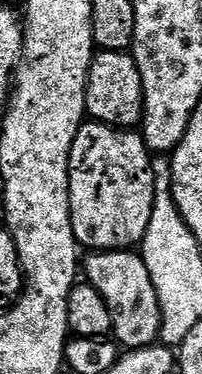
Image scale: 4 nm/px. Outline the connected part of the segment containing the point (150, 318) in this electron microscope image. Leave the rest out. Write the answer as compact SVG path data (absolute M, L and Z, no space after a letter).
M137 250L125 251L94 251L84 259L84 279L90 283L100 297L108 305L108 313L112 313L112 335L123 348L152 347L159 342L162 334L162 310L156 297L156 285L152 285L152 277L148 273L148 265L144 265L141 254Z

